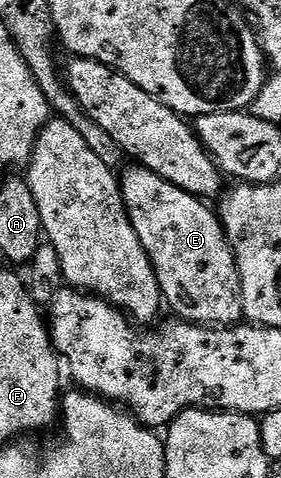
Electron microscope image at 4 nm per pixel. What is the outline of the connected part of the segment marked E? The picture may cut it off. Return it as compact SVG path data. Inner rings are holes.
M142 167L131 168L135 169L124 168L121 173L123 202L133 223L133 231L137 231L137 239L141 239L145 255L149 255L166 308L172 309L176 318L196 325L231 327L242 322L244 316L241 275L235 262L235 252L231 250L227 234L223 232L223 222L219 220L216 210L212 206L210 209L207 206L210 204L194 197L192 193L186 193L181 187L161 179L161 175L153 171Z

